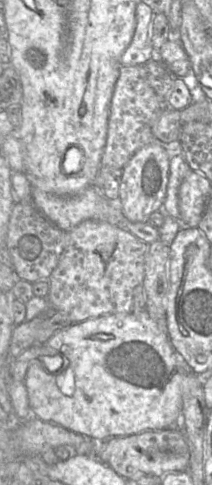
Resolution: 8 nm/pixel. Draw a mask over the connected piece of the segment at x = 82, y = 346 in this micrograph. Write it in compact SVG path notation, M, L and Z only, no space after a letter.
M144 310L139 313L110 314L98 318L88 319L81 322L73 323L66 329L56 332L45 344L59 352L63 358L61 371L51 373L46 370L44 362L39 358L32 360L28 366L24 384L28 394L31 414L44 421L59 425L67 430L81 434L84 437L96 439L109 439L113 437L130 436L148 430L163 430L167 428L176 428L179 424L182 410L182 393L181 387L184 377L191 372L187 363L177 354L173 348L168 333L158 327L156 322L151 319L149 314Z

